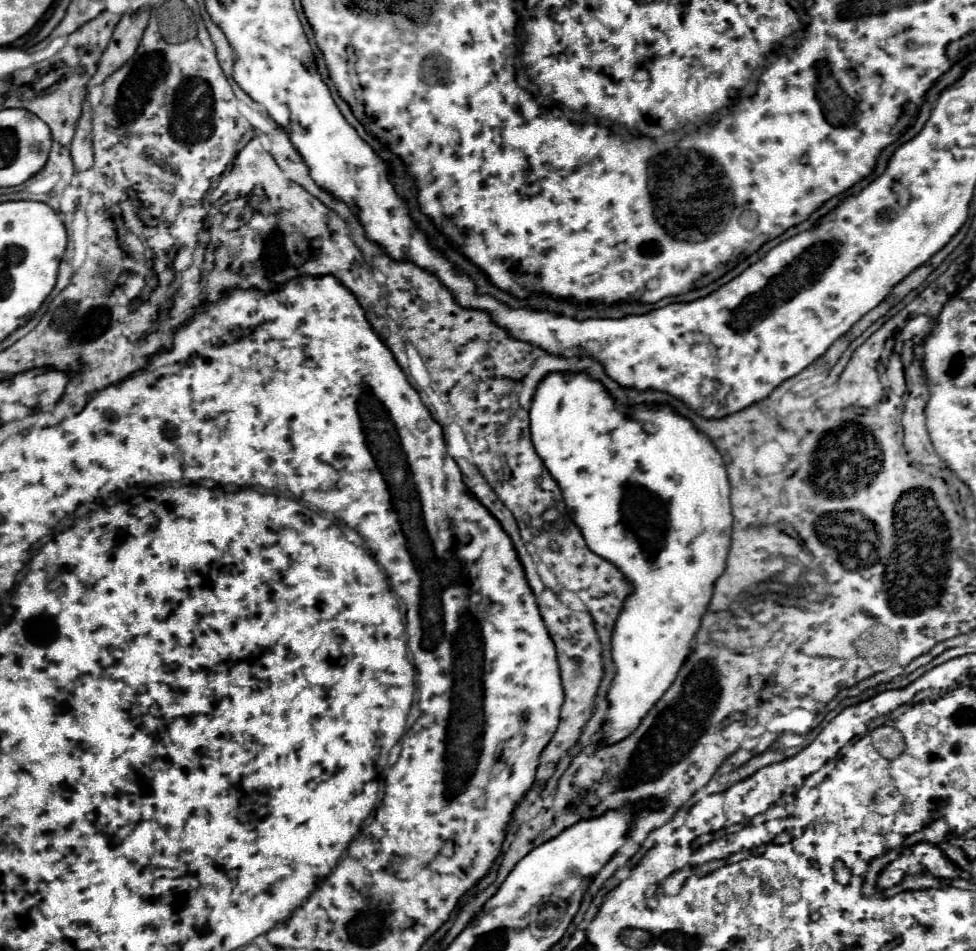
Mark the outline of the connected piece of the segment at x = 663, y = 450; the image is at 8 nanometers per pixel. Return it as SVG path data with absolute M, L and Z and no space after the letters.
M583 372L549 374L539 384L539 388L533 396L533 404L531 404L531 440L535 444L537 454L545 462L547 470L557 480L557 484L563 492L567 512L573 518L573 522L577 524L577 528L581 530L589 550L599 554L607 562L615 564L631 586L631 594L623 600L623 608L615 620L615 628L613 628L613 636L611 636L611 656L613 656L613 664L615 664L615 678L607 692L609 708L607 708L607 716L603 720L601 738L599 738L601 746L611 746L615 742L621 742L625 736L629 736L639 726L643 716L655 706L655 702L673 684L683 660L687 658L687 654L691 650L691 642L701 624L701 616L705 614L707 604L711 600L715 580L725 570L725 560L727 560L727 552L729 552L729 544L731 544L731 522L733 522L731 506L729 506L729 480L727 480L725 464L723 464L721 454L713 446L713 442L707 436L703 436L703 432L699 432L687 418L675 414L673 408L669 408L669 406L661 406L661 408L635 406L627 412L617 412L615 404L611 404L611 396L607 396L607 392L603 392L603 388L599 388L599 384L595 384L595 380L587 380L587 376L583 376Z

